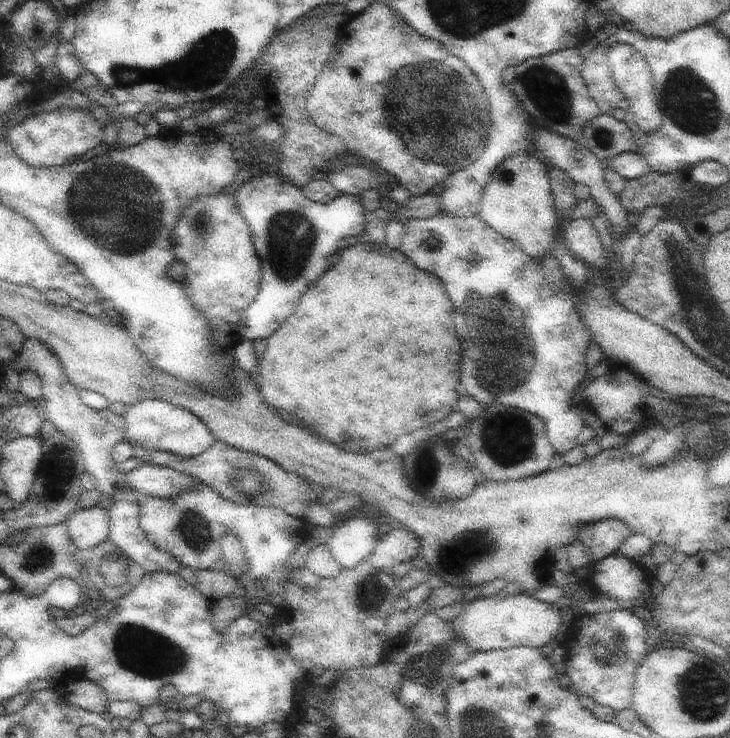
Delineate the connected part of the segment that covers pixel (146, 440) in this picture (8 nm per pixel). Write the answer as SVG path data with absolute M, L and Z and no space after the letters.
M144 399L129 405L122 415L127 426L126 440L144 450L174 453L185 457L195 457L208 450L218 439L195 414L178 405L162 399Z

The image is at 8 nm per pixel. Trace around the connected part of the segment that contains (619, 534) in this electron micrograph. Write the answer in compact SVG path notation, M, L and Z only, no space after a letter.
M605 518L584 525L577 534L577 540L592 551L594 561L617 552L618 547L633 533L627 522L617 518Z

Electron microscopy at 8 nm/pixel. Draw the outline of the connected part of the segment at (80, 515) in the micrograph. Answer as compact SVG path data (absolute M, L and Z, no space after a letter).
M98 505L74 511L67 523L69 536L85 553L104 543L111 533L109 510Z

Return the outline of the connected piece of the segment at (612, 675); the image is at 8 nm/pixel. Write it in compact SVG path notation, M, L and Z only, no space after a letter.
M634 609L613 610L574 617L563 632L562 646L568 652L566 680L570 690L587 694L598 704L608 705L616 712L633 704L638 667L652 648L646 643L646 621Z

